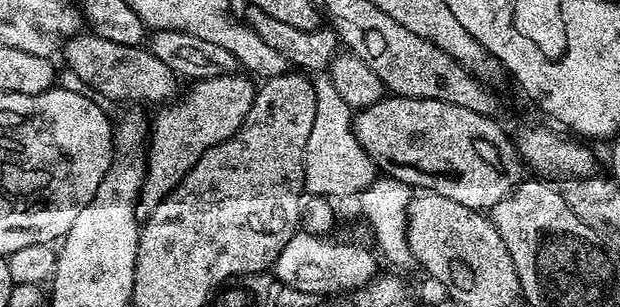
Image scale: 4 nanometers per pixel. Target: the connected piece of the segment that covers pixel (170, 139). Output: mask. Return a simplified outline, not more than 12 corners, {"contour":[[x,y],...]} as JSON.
{"contour":[[199,79],[148,131],[155,205],[248,117],[256,83]]}

